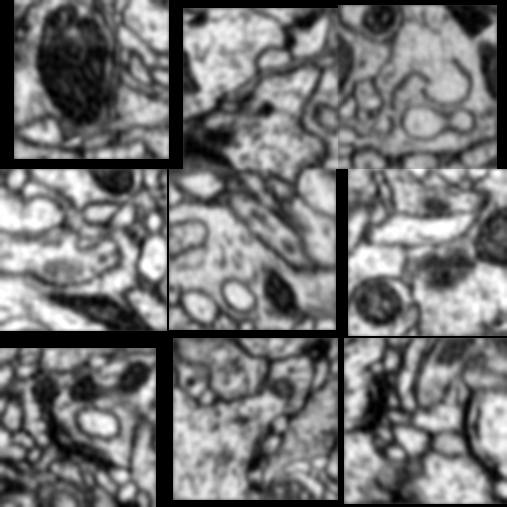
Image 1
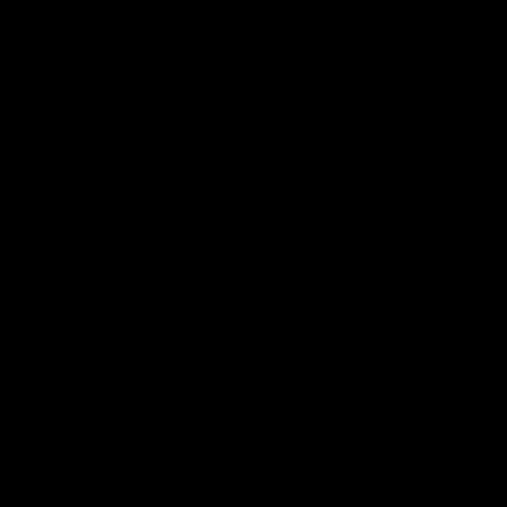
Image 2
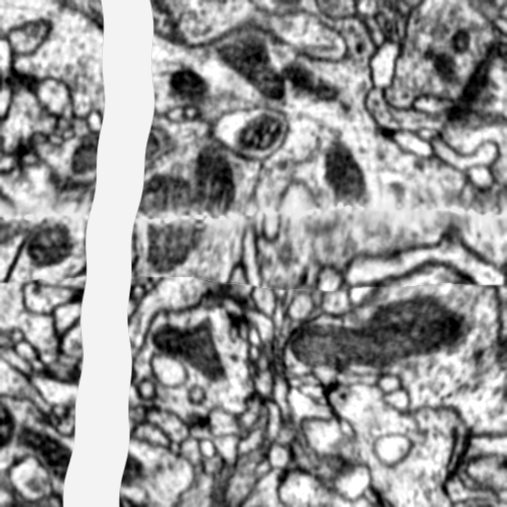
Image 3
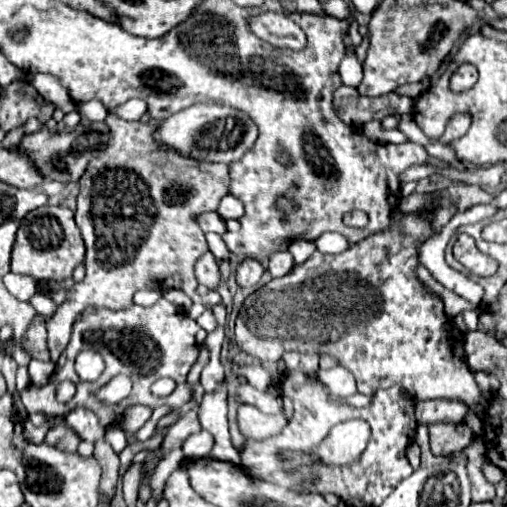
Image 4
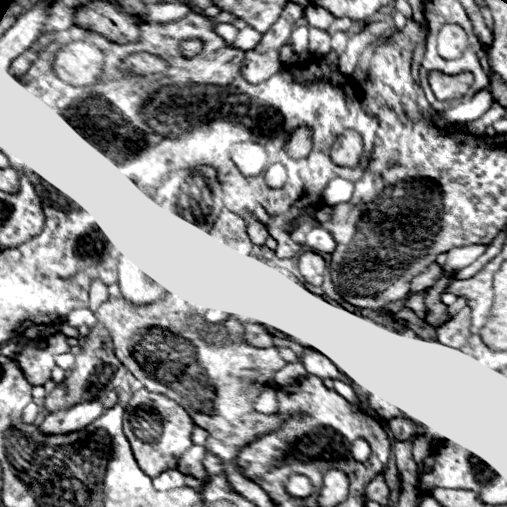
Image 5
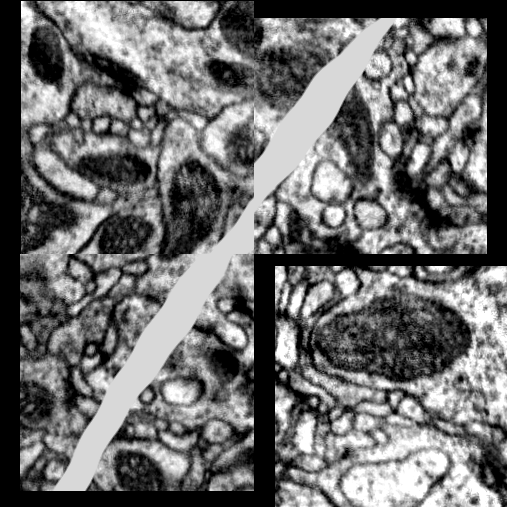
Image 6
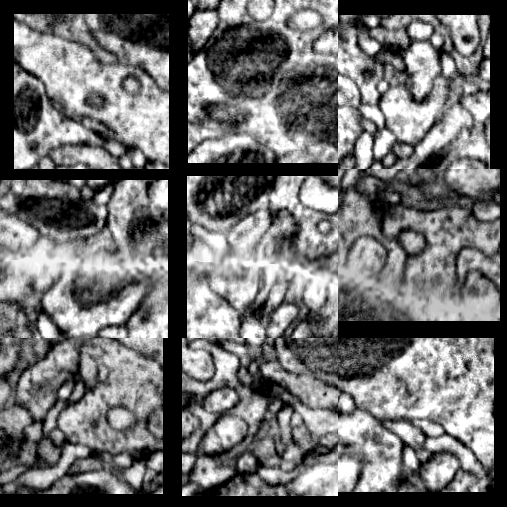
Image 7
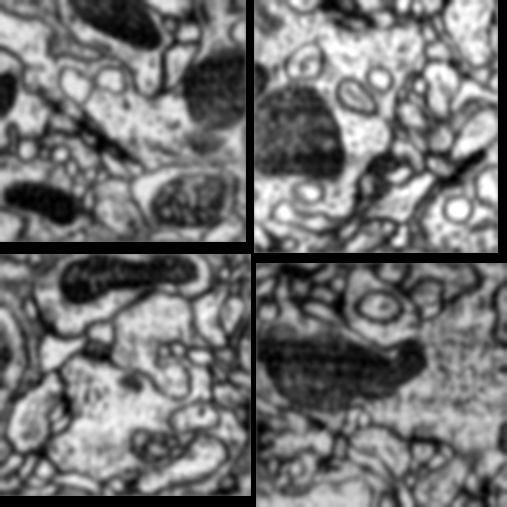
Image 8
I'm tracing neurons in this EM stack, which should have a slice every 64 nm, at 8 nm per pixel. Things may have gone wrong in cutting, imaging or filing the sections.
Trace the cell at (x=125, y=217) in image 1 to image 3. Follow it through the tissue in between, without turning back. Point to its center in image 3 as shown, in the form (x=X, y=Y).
(x=367, y=8)

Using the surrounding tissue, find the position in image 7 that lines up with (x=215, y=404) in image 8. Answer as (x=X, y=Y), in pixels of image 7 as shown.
(x=242, y=387)

